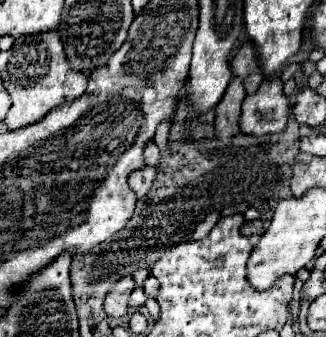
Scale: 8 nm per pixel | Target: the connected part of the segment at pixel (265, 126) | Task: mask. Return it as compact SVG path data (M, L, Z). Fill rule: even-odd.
M268 78L266 84L256 92L246 96L242 104L240 130L244 134L274 134L282 132L288 122L290 106L288 98L282 92L280 78Z

